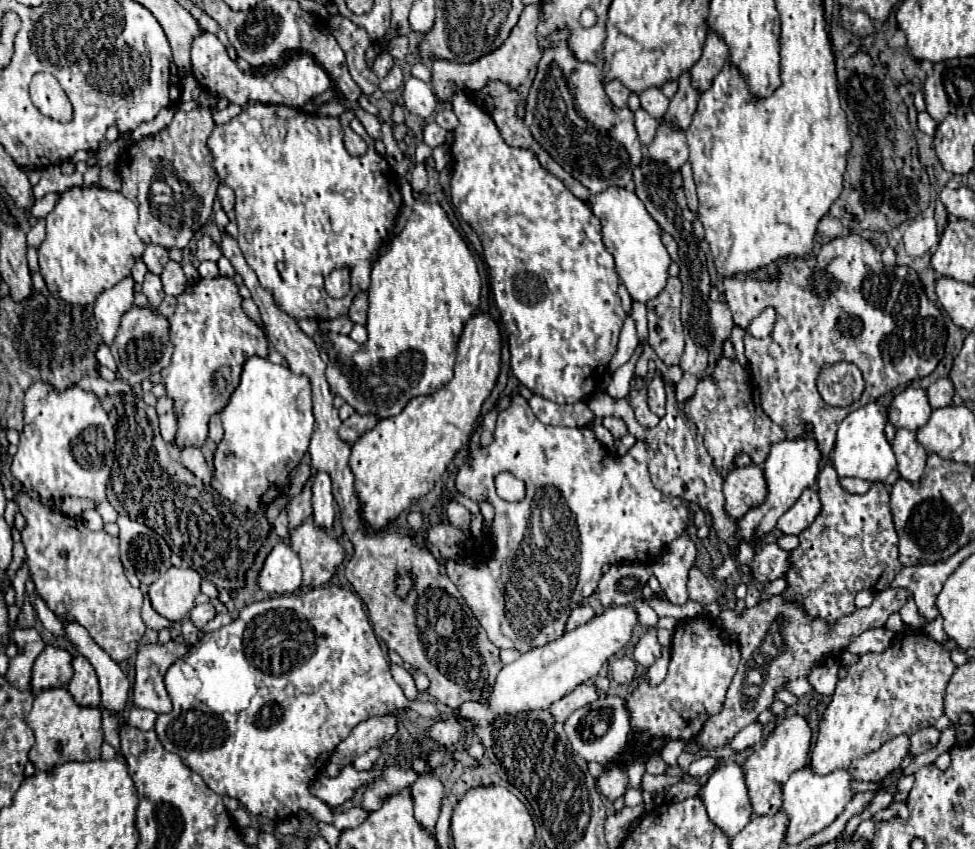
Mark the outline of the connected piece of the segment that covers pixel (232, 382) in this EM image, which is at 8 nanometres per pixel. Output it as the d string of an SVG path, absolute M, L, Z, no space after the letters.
M228 277L200 279L192 293L178 297L176 313L168 319L172 335L172 363L160 371L166 395L174 401L178 423L176 447L202 447L208 439L208 421L214 413L224 411L232 391L240 383L244 363L258 355L268 355L264 331L242 311L238 287Z

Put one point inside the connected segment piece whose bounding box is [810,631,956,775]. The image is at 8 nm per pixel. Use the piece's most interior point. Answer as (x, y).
(900, 690)

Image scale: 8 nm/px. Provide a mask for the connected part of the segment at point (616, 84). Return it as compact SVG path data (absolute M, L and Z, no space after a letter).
M608 81L608 83L604 85L604 89L606 89L606 95L608 95L608 99L612 101L612 105L614 105L616 109L624 109L624 107L628 105L630 91L628 91L620 81Z

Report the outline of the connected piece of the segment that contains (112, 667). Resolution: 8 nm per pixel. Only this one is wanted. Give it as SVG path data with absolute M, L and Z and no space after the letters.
M64 621L64 629L68 639L76 645L78 653L84 655L92 667L96 669L98 681L100 681L100 691L102 691L102 705L108 707L110 711L122 711L128 699L128 689L130 683L118 663L114 663L88 635L84 627L72 621Z

